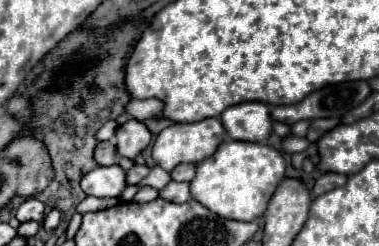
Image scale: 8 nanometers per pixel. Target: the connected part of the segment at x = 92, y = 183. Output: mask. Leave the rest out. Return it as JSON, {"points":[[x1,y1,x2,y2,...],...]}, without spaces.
{"points":[[97,166,89,174,83,176,81,188,89,196,99,198,119,198,121,192,127,188,125,170,121,166]]}

